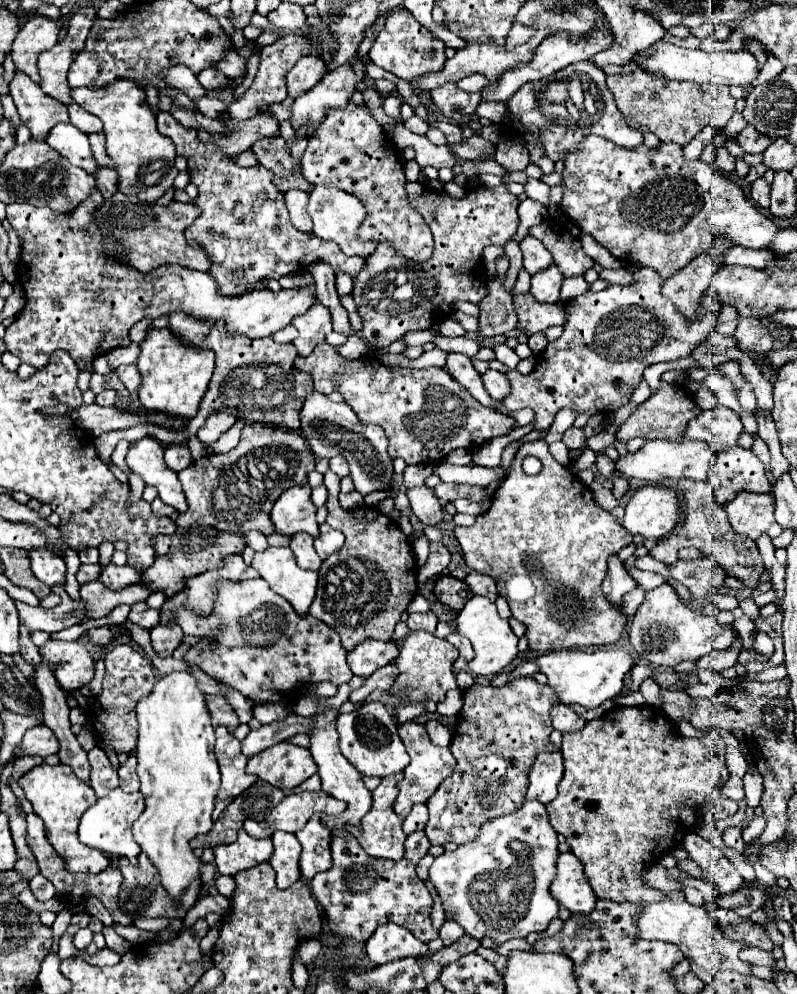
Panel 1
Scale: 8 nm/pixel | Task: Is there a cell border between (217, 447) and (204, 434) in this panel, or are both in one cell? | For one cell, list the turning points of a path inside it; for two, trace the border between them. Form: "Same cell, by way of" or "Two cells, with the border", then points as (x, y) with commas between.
Two cells, with the border (209, 450), (209, 448), (220, 438), (222, 434), (224, 434), (225, 432), (230, 430), (232, 426), (234, 426), (234, 424), (237, 422), (237, 419)

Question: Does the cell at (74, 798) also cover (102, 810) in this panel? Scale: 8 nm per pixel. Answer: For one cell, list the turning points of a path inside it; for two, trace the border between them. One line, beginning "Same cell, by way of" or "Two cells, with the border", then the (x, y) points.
Two cells, with the border (97, 797), (96, 803), (90, 806), (80, 818), (78, 836), (82, 844), (97, 848), (105, 852), (112, 859)

